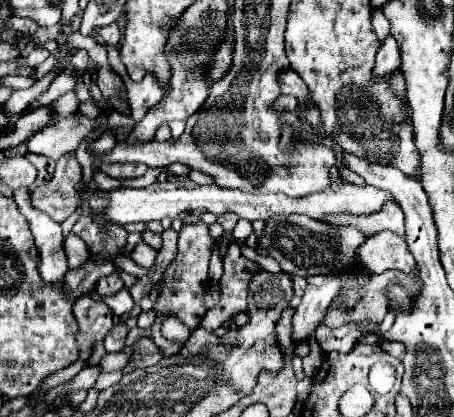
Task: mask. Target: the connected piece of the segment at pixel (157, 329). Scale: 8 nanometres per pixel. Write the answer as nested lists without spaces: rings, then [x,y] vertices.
[[[185,223],[179,231],[179,251],[177,257],[173,259],[173,263],[167,267],[165,275],[163,275],[163,291],[154,301],[153,309],[155,309],[157,317],[153,323],[153,335],[155,335],[155,343],[163,349],[165,357],[175,355],[183,343],[181,341],[171,341],[165,339],[161,333],[163,321],[167,317],[177,317],[185,327],[195,329],[203,315],[205,315],[205,305],[203,305],[203,295],[207,293],[207,285],[209,285],[209,277],[207,277],[207,267],[209,267],[209,257],[213,251],[213,243],[215,239],[209,233],[209,225],[205,223]]]

